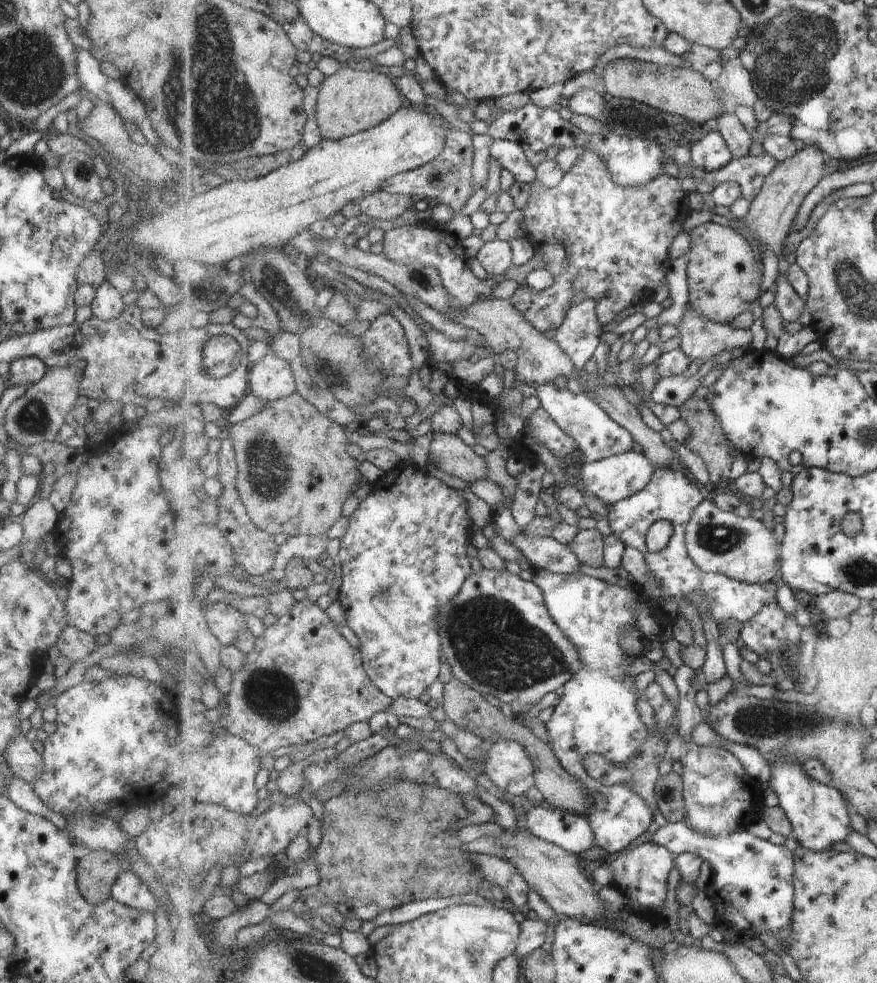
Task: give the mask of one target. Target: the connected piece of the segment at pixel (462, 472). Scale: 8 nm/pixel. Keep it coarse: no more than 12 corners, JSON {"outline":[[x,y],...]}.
{"outline":[[431,432],[430,456],[467,483],[487,480],[485,460],[452,433]]}

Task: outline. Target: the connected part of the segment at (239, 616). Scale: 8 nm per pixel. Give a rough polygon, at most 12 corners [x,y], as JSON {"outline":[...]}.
{"outline":[[223,602],[207,608],[210,632],[223,645],[247,630],[245,614]]}

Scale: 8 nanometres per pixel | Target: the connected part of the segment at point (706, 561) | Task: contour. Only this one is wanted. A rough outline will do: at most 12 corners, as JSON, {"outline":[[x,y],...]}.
{"outline":[[709,496],[687,528],[705,573],[765,585],[781,574],[782,544],[762,520]]}

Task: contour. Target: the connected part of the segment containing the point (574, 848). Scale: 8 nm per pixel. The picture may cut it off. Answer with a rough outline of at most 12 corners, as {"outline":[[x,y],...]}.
{"outline":[[538,806],[534,835],[573,855],[598,846],[587,818]]}

